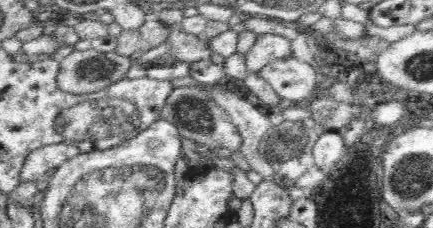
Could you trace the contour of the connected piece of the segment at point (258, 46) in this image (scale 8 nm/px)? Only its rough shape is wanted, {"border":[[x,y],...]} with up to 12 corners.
{"border":[[259,34],[246,54],[258,72],[273,60],[291,58],[289,38]]}

